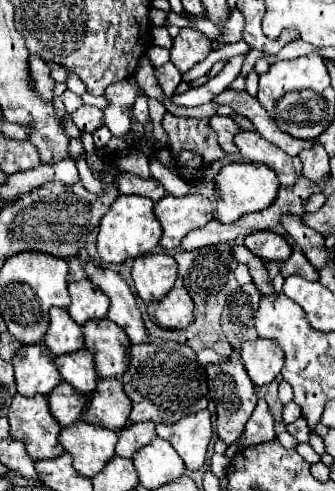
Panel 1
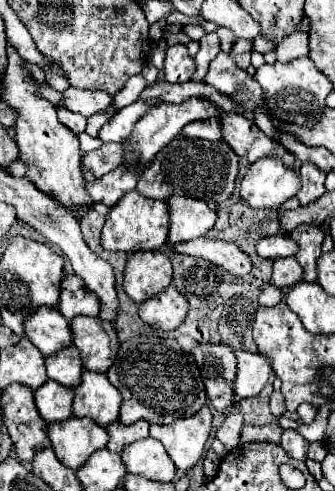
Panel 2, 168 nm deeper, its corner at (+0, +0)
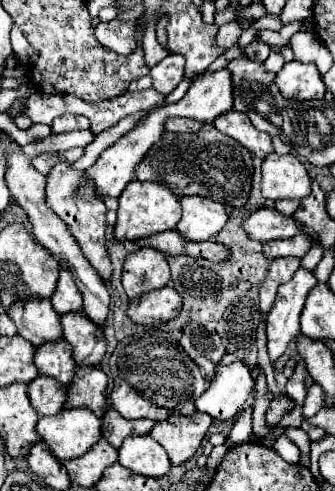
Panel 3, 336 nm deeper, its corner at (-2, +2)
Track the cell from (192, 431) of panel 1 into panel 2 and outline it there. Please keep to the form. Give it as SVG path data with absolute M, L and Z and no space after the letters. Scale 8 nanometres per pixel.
M205 406L197 414L175 420L169 426L153 424L151 438L159 440L165 446L177 470L189 470L201 458L203 446L209 438L209 430L211 430L211 412L209 406Z

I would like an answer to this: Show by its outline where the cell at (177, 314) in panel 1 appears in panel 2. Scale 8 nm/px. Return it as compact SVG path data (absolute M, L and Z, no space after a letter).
M165 288L159 296L153 296L139 304L139 316L145 324L161 330L175 330L187 316L189 302L175 288Z

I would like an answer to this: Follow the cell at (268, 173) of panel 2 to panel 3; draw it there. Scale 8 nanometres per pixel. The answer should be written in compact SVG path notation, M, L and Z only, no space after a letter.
M269 154L261 166L261 194L263 198L303 198L311 192L311 178L305 166L293 156Z

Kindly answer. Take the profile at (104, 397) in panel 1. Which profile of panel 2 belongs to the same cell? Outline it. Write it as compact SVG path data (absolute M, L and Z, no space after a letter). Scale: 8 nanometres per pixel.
M85 370L81 376L81 384L75 388L73 414L93 418L99 426L109 426L119 418L121 394L107 380L105 374Z

